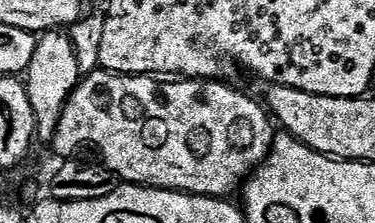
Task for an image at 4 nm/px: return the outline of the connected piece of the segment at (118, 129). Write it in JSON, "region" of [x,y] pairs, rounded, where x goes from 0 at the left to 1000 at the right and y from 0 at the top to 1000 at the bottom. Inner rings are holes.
{"region":[[[264,300],[251,323],[227,332],[197,404],[187,413],[187,435],[179,444],[173,480],[165,484],[139,664],[157,686],[157,709],[187,713],[205,691],[197,686],[205,668],[243,650],[272,700],[264,704],[269,735],[285,740],[328,816],[352,830],[384,830],[403,848],[459,848],[467,865],[512,865],[520,883],[611,888],[624,874],[613,865],[629,861],[632,848],[637,861],[648,816],[675,794],[707,740],[709,709],[717,704],[720,677],[731,659],[736,610],[733,547],[707,466],[696,448],[675,453],[661,422],[643,417],[640,404],[621,399],[613,381],[621,377],[592,354],[544,363],[536,354],[424,354],[411,336],[363,345],[331,327],[285,327],[280,309]]]}

